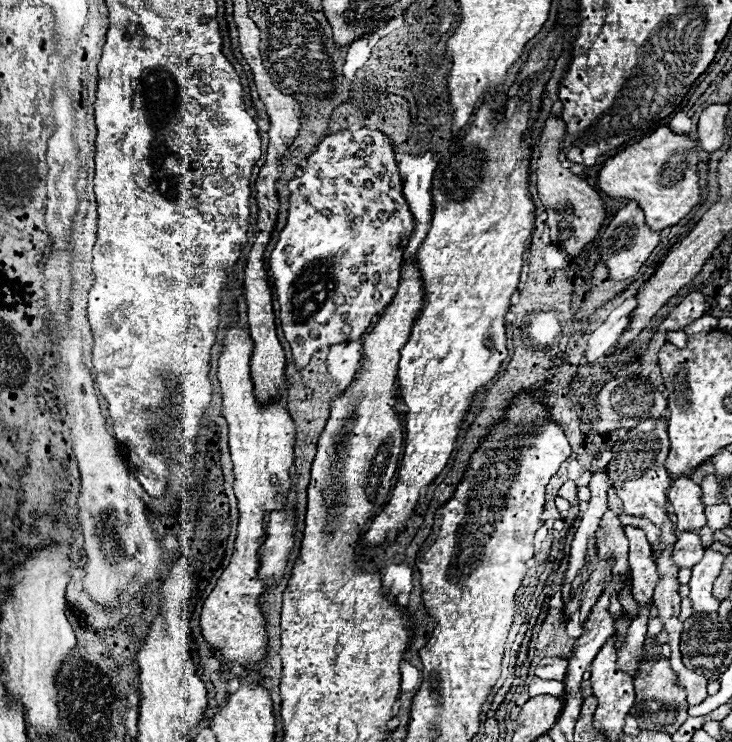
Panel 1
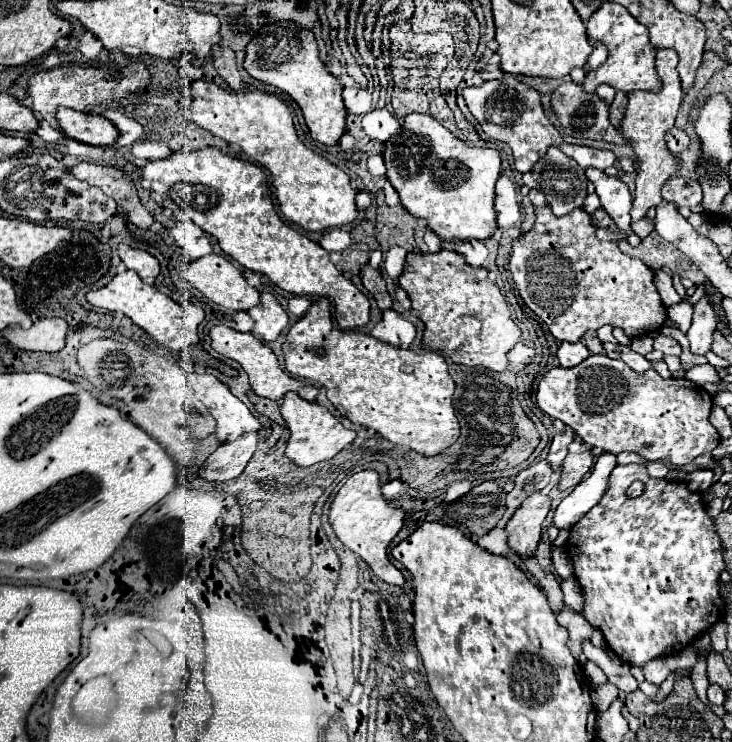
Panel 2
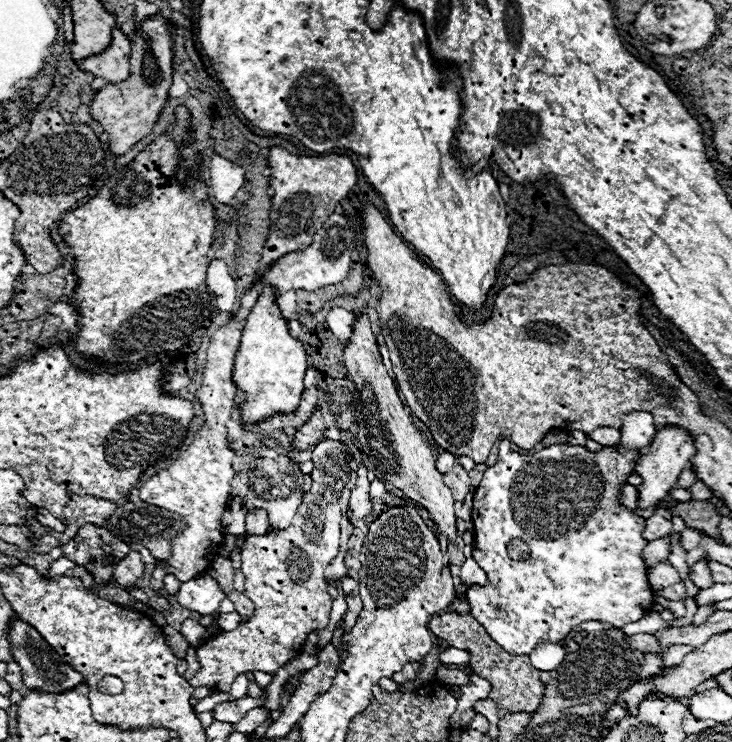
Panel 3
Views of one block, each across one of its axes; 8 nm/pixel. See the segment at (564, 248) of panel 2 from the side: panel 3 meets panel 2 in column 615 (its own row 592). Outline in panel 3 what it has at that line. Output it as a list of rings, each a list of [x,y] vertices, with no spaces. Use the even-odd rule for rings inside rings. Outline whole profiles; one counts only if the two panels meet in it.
[[[324,440],[316,444],[312,450],[312,488],[302,496],[302,504],[292,520],[292,526],[278,532],[278,534],[262,534],[262,536],[250,536],[242,548],[242,574],[246,578],[244,582],[244,594],[250,598],[254,604],[254,614],[248,620],[242,620],[238,628],[232,632],[220,632],[216,636],[206,638],[198,648],[196,656],[200,662],[200,670],[196,676],[190,680],[194,688],[198,686],[208,686],[212,692],[222,692],[228,690],[234,678],[242,672],[266,672],[274,674],[280,666],[284,666],[288,660],[296,658],[302,650],[302,644],[306,640],[306,634],[316,628],[326,628],[330,620],[330,608],[332,600],[326,592],[326,580],[324,580],[324,570],[336,558],[338,554],[338,544],[340,544],[340,522],[342,522],[342,510],[338,506],[338,496],[342,488],[348,482],[350,476],[350,466],[348,466],[348,448],[342,442],[334,440]]]

